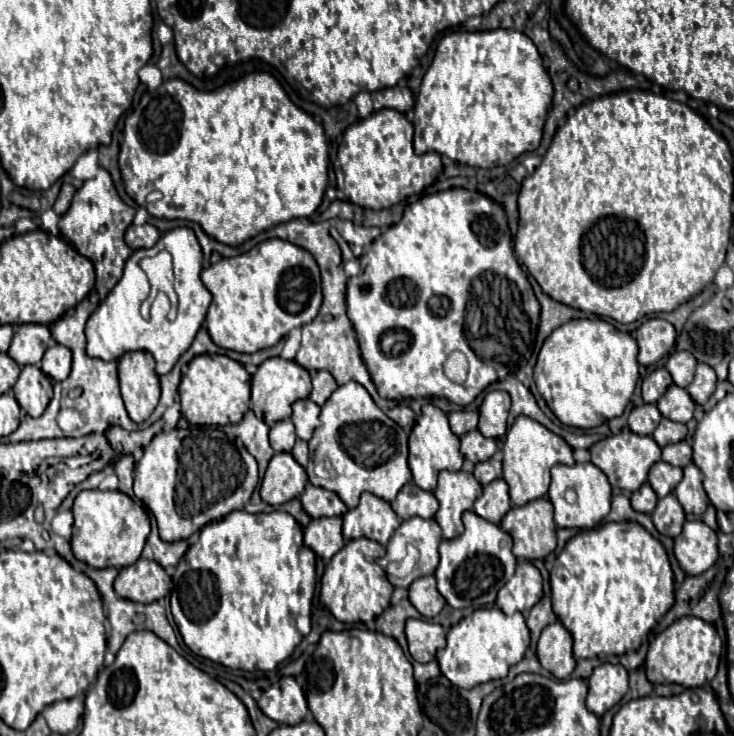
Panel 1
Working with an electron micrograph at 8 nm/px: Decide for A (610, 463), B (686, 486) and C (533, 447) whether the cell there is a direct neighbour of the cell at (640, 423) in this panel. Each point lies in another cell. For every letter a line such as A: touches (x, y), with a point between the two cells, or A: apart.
A: touches (636, 432)
B: apart
C: apart

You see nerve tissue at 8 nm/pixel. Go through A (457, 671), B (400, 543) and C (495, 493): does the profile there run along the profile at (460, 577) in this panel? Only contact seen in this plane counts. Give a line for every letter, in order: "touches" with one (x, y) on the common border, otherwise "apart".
A: touches (480, 608)
B: touches (438, 556)
C: touches (484, 518)

